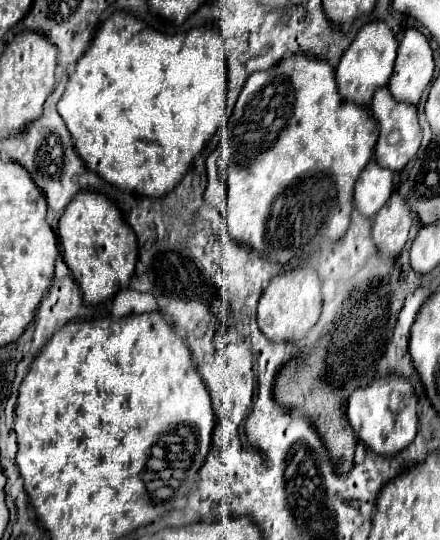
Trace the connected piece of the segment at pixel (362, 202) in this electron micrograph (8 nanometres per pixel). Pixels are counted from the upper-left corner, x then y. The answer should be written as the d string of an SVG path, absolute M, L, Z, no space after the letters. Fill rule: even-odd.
M374 159L366 165L366 169L360 173L356 181L356 193L354 193L354 207L364 217L374 217L390 199L394 191L392 183L394 175L392 171L380 167Z

